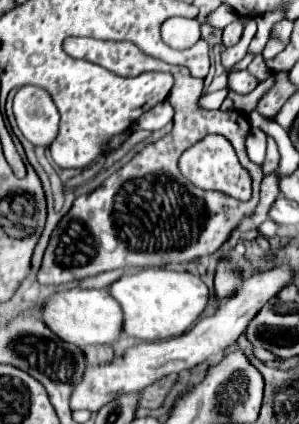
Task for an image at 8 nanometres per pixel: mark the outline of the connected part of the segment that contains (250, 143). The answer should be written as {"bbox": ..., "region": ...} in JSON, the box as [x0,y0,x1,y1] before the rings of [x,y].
{"bbox":[246,128,266,164],"region":[[[252,128],[250,138],[246,140],[246,150],[248,150],[248,156],[252,162],[262,164],[266,158],[266,134],[258,128]]]}

